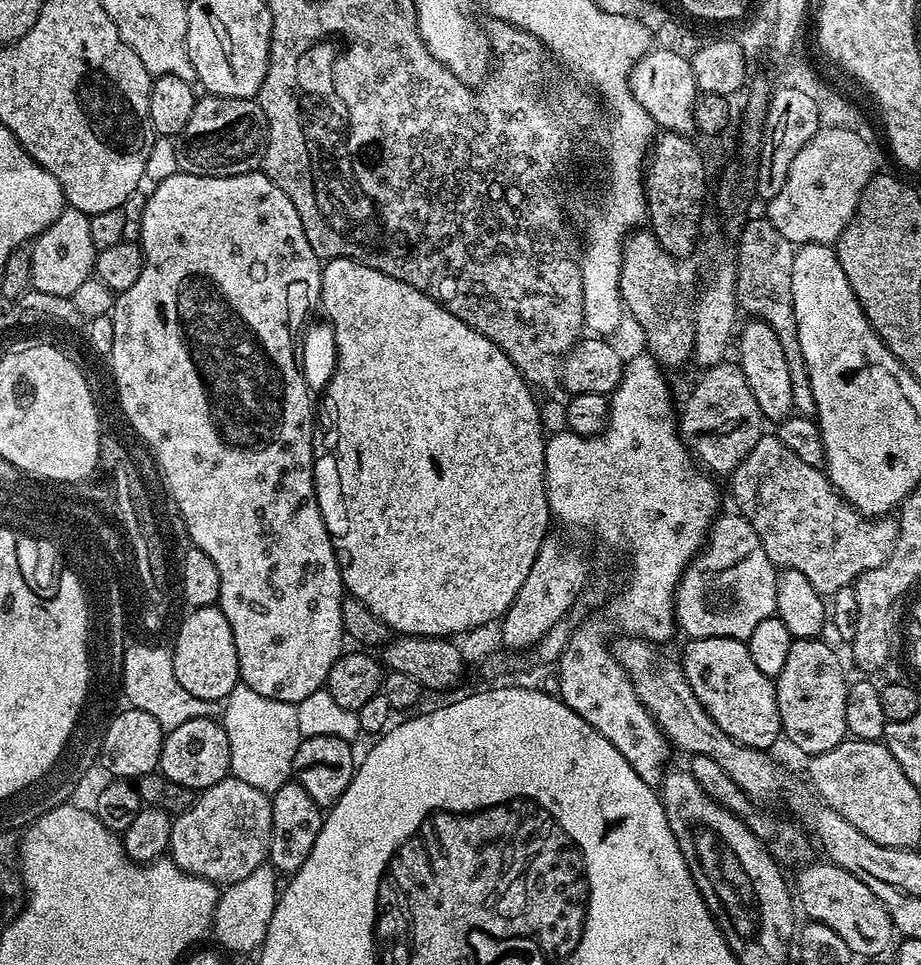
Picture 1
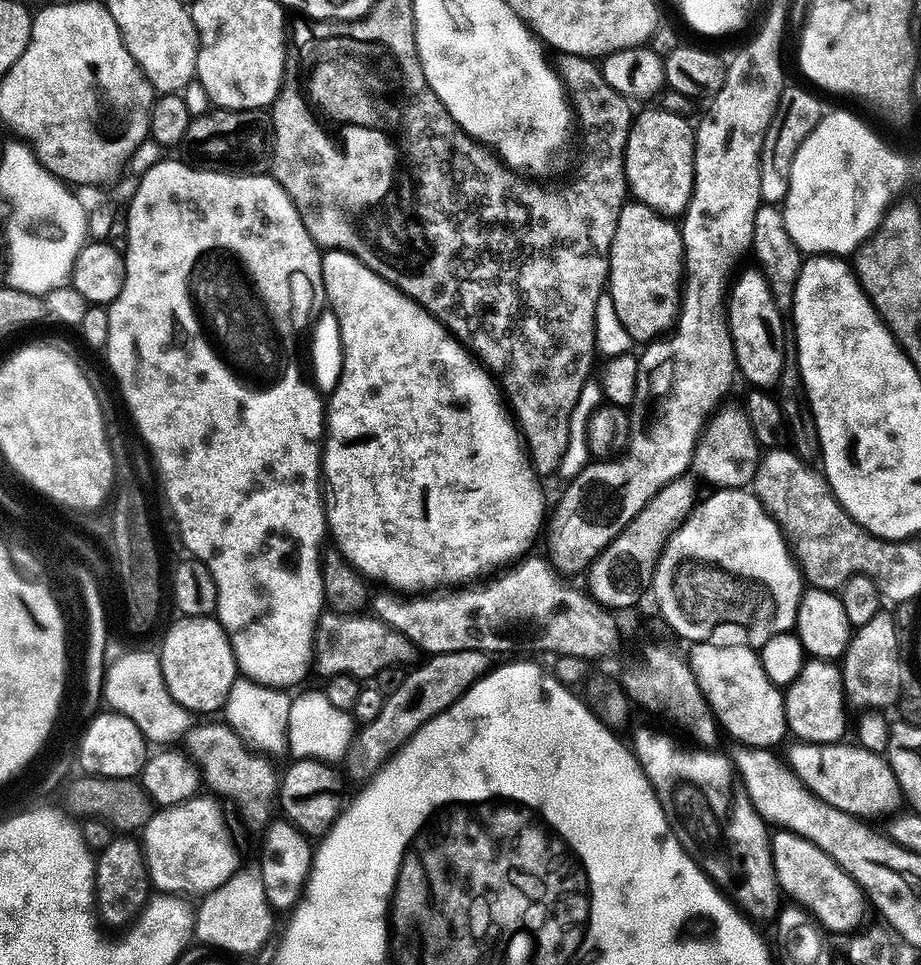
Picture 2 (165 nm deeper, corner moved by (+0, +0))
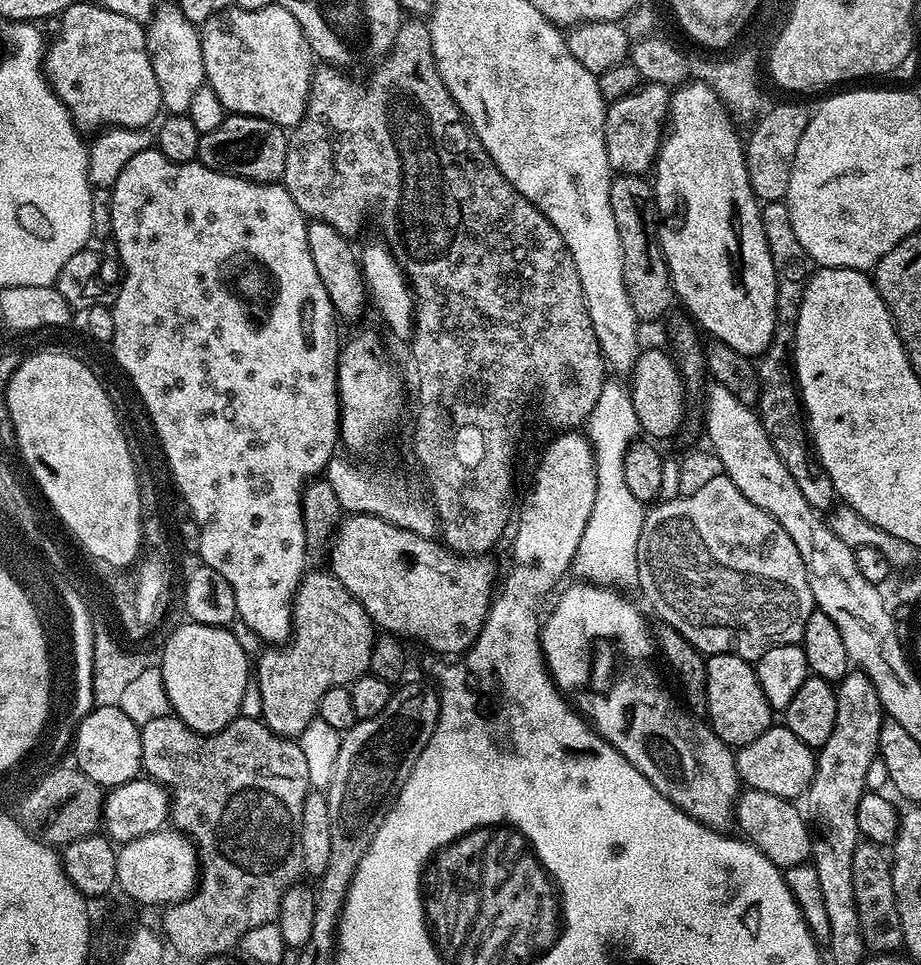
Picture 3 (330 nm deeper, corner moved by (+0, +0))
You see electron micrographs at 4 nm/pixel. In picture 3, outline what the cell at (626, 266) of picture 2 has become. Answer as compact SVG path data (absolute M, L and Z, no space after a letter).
M617 175L610 186L610 210L614 210L614 222L618 226L618 238L622 246L624 259L624 282L626 294L630 298L630 306L634 306L637 321L656 320L671 304L674 304L672 279L668 276L668 267L660 249L660 241L656 238L658 213L656 211L656 193L651 183L647 184L644 176Z

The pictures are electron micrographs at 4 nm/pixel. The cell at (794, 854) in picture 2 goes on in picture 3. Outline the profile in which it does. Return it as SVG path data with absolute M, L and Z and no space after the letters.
M757 788L741 791L736 798L734 809L735 827L740 827L743 839L752 844L770 862L774 862L780 869L809 863L812 855L812 833L805 813L796 809L797 805L791 800L783 800L781 796L766 794Z

